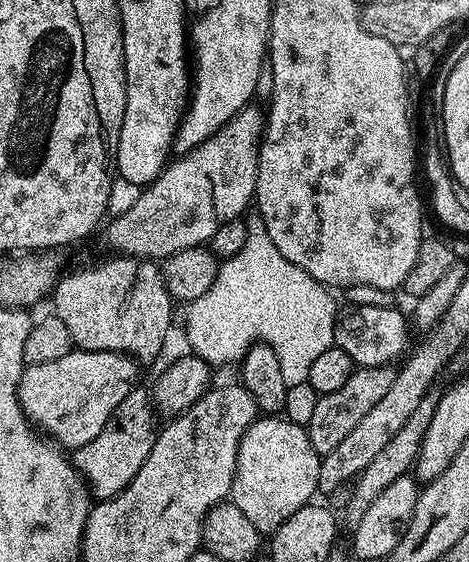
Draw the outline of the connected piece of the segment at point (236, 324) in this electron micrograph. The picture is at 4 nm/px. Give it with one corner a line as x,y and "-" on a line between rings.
249,214
246,224
246,245
242,245
242,249
238,249
234,257
223,260
217,266
214,285
210,285
210,289
206,289
202,297
187,304
188,316
184,319
184,335
188,338
187,350
206,361
209,367
219,369
227,363
239,364
253,343
259,341
274,349
278,365
282,365
282,381
286,381
288,388
302,385
310,377
312,362
320,354
326,353
326,349
334,346
332,338
338,306
332,300
333,292
329,288
307,275
298,265
286,261
282,253
278,253
278,245
270,241
270,233
266,233
266,225
259,214

